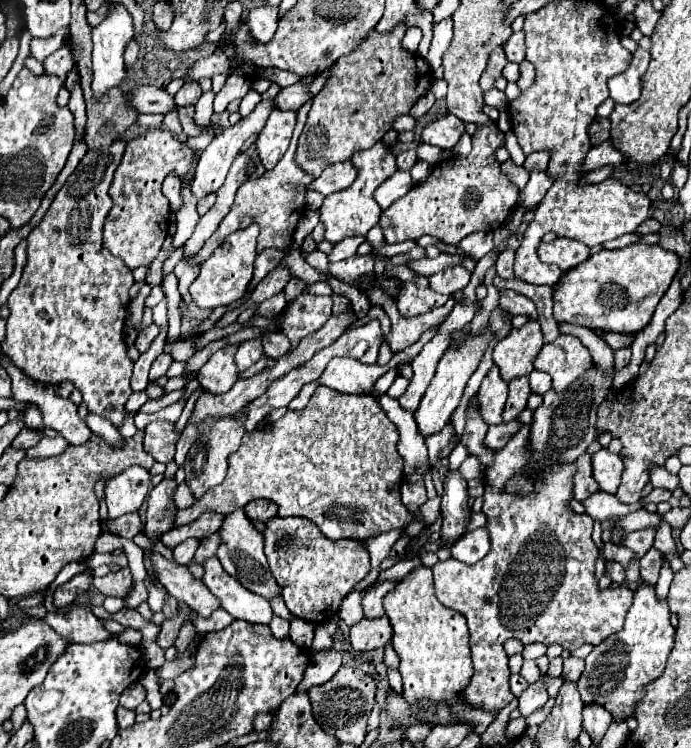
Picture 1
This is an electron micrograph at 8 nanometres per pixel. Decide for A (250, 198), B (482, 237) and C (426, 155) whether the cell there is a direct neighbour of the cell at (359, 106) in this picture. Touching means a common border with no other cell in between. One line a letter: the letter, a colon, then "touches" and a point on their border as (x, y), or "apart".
A: touches (297, 141)
B: apart
C: apart

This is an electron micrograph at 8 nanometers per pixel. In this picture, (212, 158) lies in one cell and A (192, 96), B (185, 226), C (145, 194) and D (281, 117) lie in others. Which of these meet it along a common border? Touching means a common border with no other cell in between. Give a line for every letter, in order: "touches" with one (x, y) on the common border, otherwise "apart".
A: apart
B: touches (192, 194)
C: touches (195, 168)
D: touches (266, 120)

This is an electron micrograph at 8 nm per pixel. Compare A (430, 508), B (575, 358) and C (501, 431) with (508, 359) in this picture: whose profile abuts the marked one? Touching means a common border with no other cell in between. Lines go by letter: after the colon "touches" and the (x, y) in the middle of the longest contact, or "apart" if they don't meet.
A: apart
B: touches (537, 355)
C: apart

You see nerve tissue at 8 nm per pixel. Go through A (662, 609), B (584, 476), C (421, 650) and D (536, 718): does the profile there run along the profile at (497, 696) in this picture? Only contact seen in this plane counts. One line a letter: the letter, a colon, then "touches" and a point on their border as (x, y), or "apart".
A: touches (623, 623)
B: touches (572, 480)
C: touches (468, 644)
D: apart

